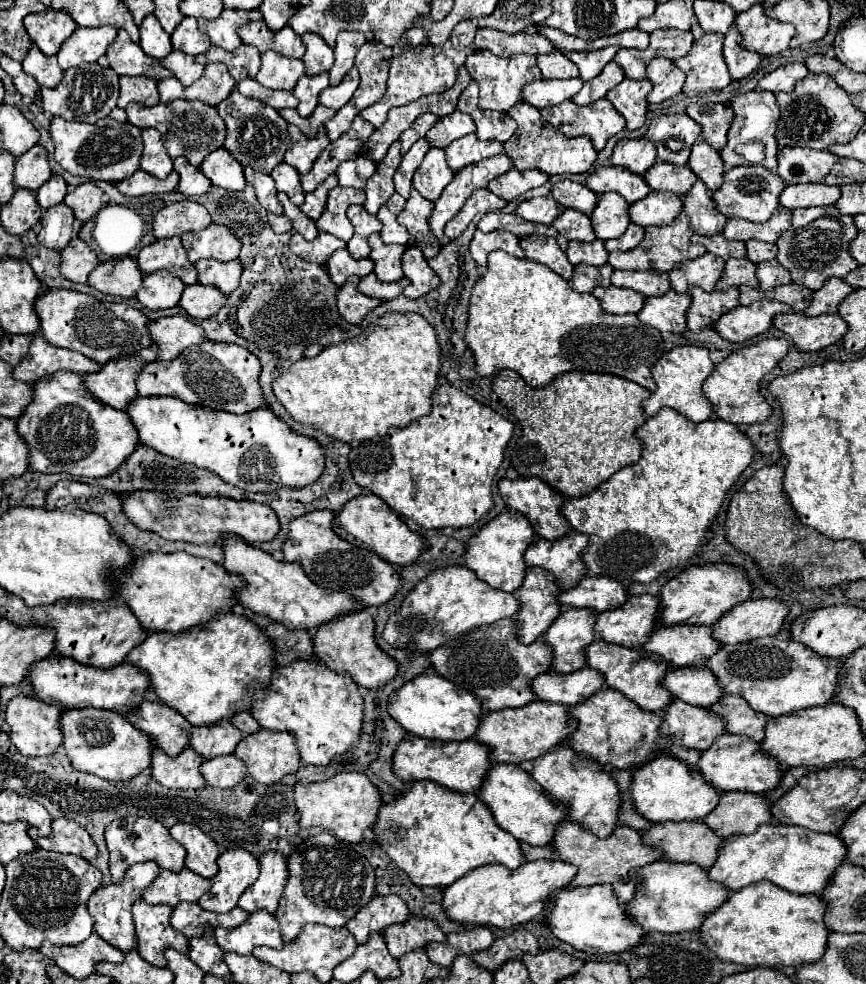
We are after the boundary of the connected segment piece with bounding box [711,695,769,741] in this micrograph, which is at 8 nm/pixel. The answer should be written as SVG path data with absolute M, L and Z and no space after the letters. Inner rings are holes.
M723 695L719 703L711 705L711 711L725 721L725 731L735 735L747 735L755 741L763 739L767 715L753 711L745 699L735 695Z

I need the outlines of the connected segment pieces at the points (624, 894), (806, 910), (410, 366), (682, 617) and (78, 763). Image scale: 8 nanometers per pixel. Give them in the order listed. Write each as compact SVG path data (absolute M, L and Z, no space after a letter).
M561 821L555 827L555 835L551 839L551 849L553 849L557 859L577 865L579 871L573 877L571 885L603 885L603 883L609 883L621 905L625 905L633 897L633 891L635 891L635 881L631 881L629 871L633 867L643 867L643 865L653 863L653 861L663 857L663 855L659 855L659 851L643 845L641 835L635 829L617 827L607 839L599 839L599 837L591 835L589 831L585 831L579 823L573 823L573 821Z
M761 881L733 891L733 895L721 907L705 917L699 927L699 935L701 941L707 943L721 961L737 963L743 967L799 967L817 961L825 953L829 929L823 923L823 911L825 905L817 895L795 895L779 889L777 885L771 885L771 881Z
M385 313L381 315L377 321L373 321L361 335L357 335L355 339L349 339L345 343L335 343L331 347L325 347L315 359L299 359L299 363L295 363L291 369L287 369L283 375L279 375L279 379L275 379L273 383L273 393L275 397L279 399L279 403L287 409L287 413L297 421L297 423L303 423L303 425L313 425L315 429L321 429L325 435L333 437L333 439L339 439L343 443L351 443L353 439L357 441L365 441L365 439L371 439L375 435L387 435L389 427L397 427L397 425L409 425L411 421L427 415L431 411L431 395L433 395L433 389L437 385L437 375L439 375L439 367L441 367L441 361L439 361L439 343L437 343L437 335L435 335L435 329L419 315L419 313L407 313L407 317L403 313Z
M727 563L691 565L661 587L661 623L663 625L713 625L725 611L747 601L751 585L739 567Z
M71 709L61 713L65 753L75 771L91 773L109 781L129 781L151 763L149 737L135 729L123 715L105 709Z

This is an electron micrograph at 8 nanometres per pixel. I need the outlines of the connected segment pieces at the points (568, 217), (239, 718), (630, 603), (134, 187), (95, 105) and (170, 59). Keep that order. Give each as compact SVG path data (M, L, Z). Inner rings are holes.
M565 209L553 223L553 227L559 231L561 237L565 237L567 241L593 241L595 229L591 227L591 219L581 213L581 211L573 211L573 209Z
M239 711L239 713L235 713L229 721L231 721L231 725L235 725L243 735L249 735L249 733L255 733L255 731L261 729L259 723L251 717L249 711Z
M651 595L629 597L621 607L603 611L595 619L595 637L621 647L641 649L655 629L659 599Z
M139 169L129 179L115 183L115 187L123 195L137 197L137 195L147 195L147 193L171 193L177 189L177 181L179 181L179 175L175 171L171 171L165 179L157 179L157 177L149 175L147 171Z
M83 63L79 67L69 67L61 83L53 89L41 89L41 107L53 117L63 117L65 121L85 121L95 123L111 113L119 97L119 75L111 67L101 67L99 63Z
M173 49L165 59L163 59L163 67L171 69L173 75L183 83L183 85L191 85L195 83L201 73L203 73L203 65L195 63L195 57L193 55L187 55L183 51L177 51Z

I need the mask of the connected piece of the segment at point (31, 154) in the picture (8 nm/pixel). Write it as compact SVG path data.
M33 145L15 163L15 179L13 179L15 187L37 191L49 177L51 169L47 163L47 149L41 145Z

